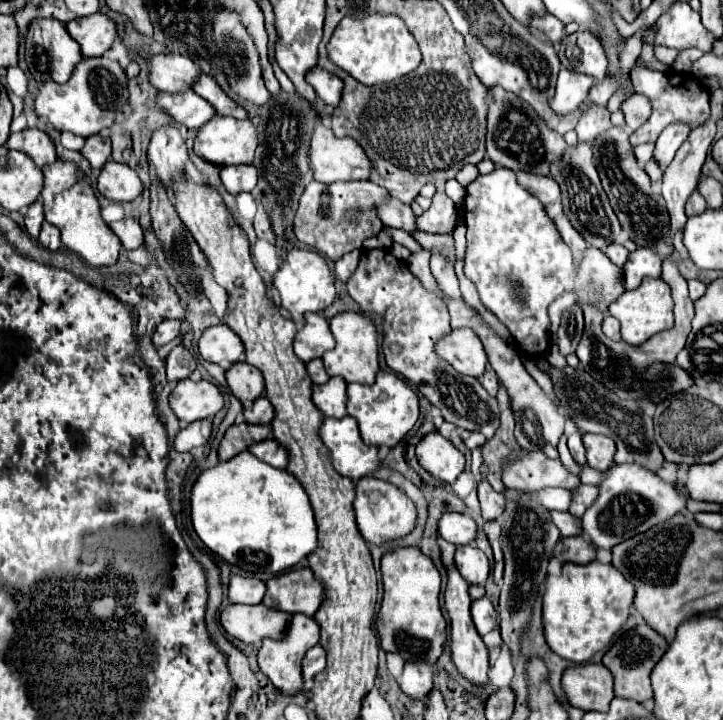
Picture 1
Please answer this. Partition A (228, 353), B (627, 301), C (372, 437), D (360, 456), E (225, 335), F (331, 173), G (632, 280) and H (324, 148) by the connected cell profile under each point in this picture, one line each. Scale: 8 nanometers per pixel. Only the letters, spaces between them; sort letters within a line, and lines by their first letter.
A E
B
C
D
F H
G

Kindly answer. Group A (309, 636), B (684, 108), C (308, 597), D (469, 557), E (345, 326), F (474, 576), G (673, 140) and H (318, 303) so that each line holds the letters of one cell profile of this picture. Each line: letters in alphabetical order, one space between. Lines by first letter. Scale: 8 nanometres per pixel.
A
B
C
D F
E
G
H

